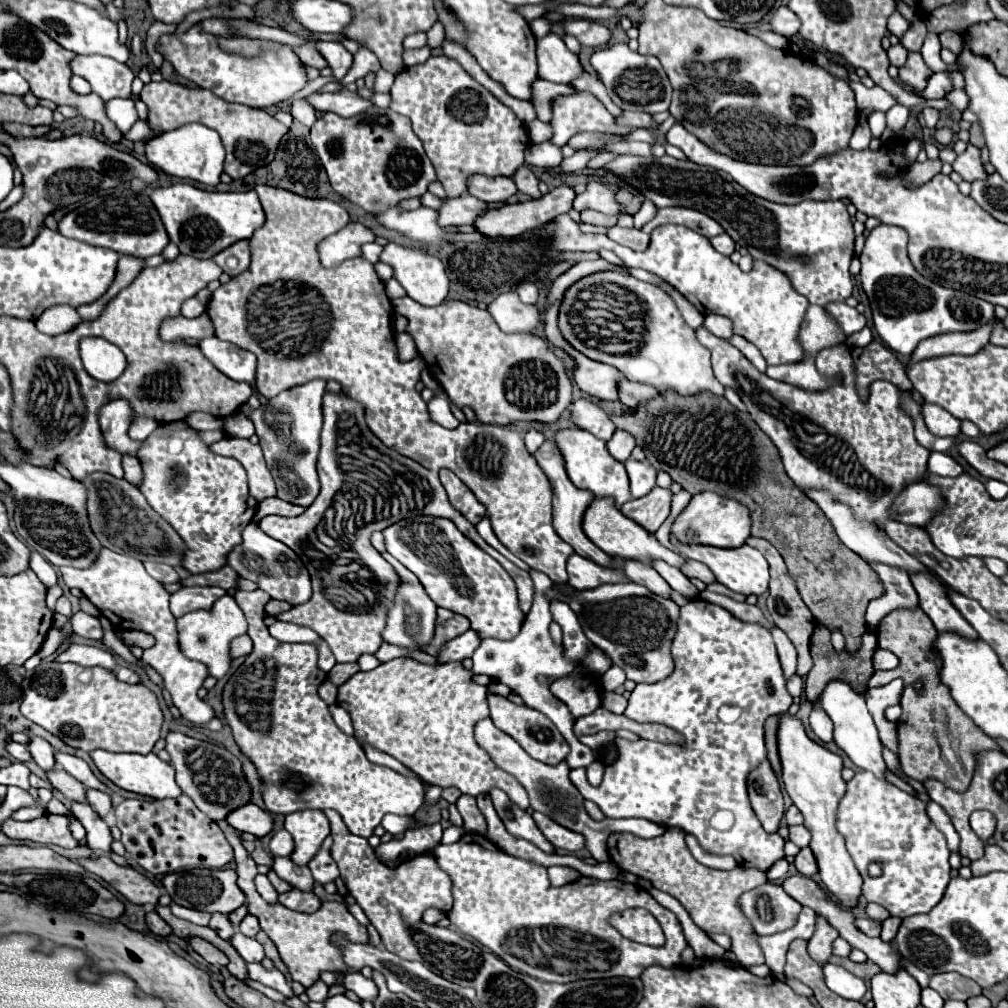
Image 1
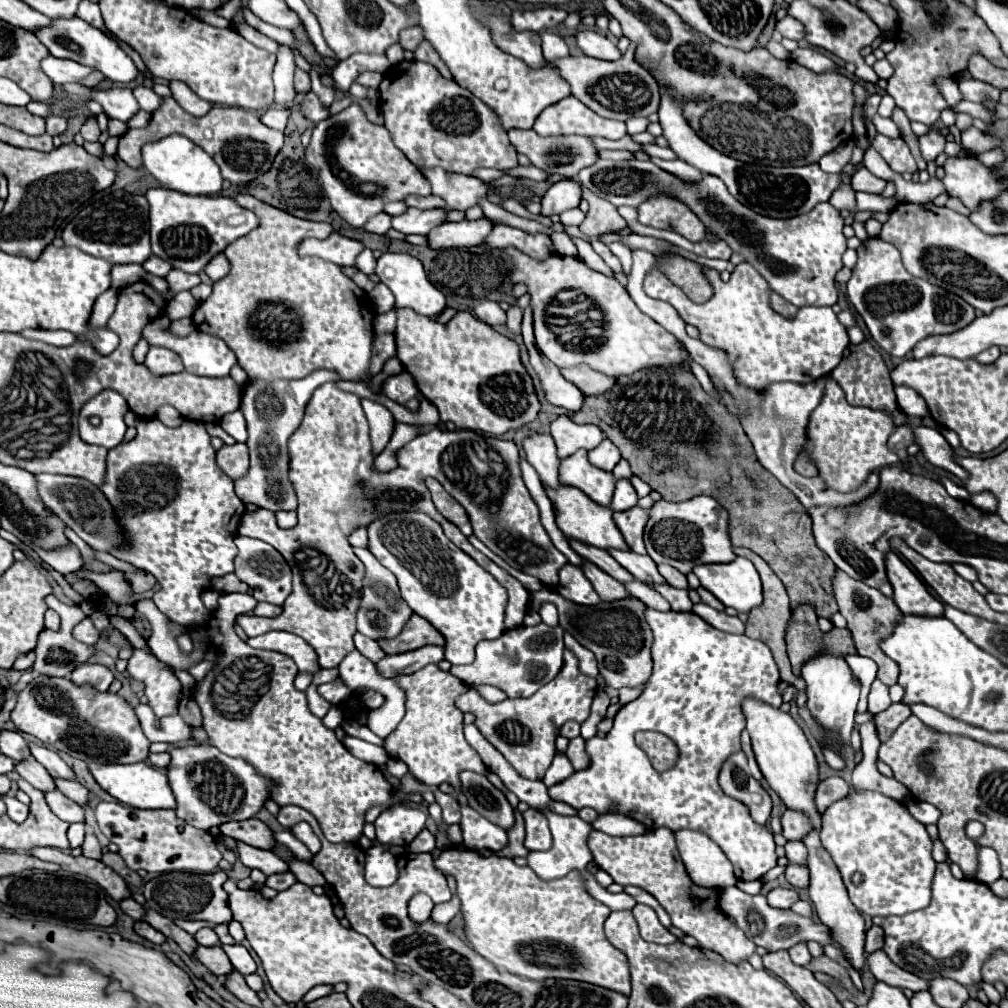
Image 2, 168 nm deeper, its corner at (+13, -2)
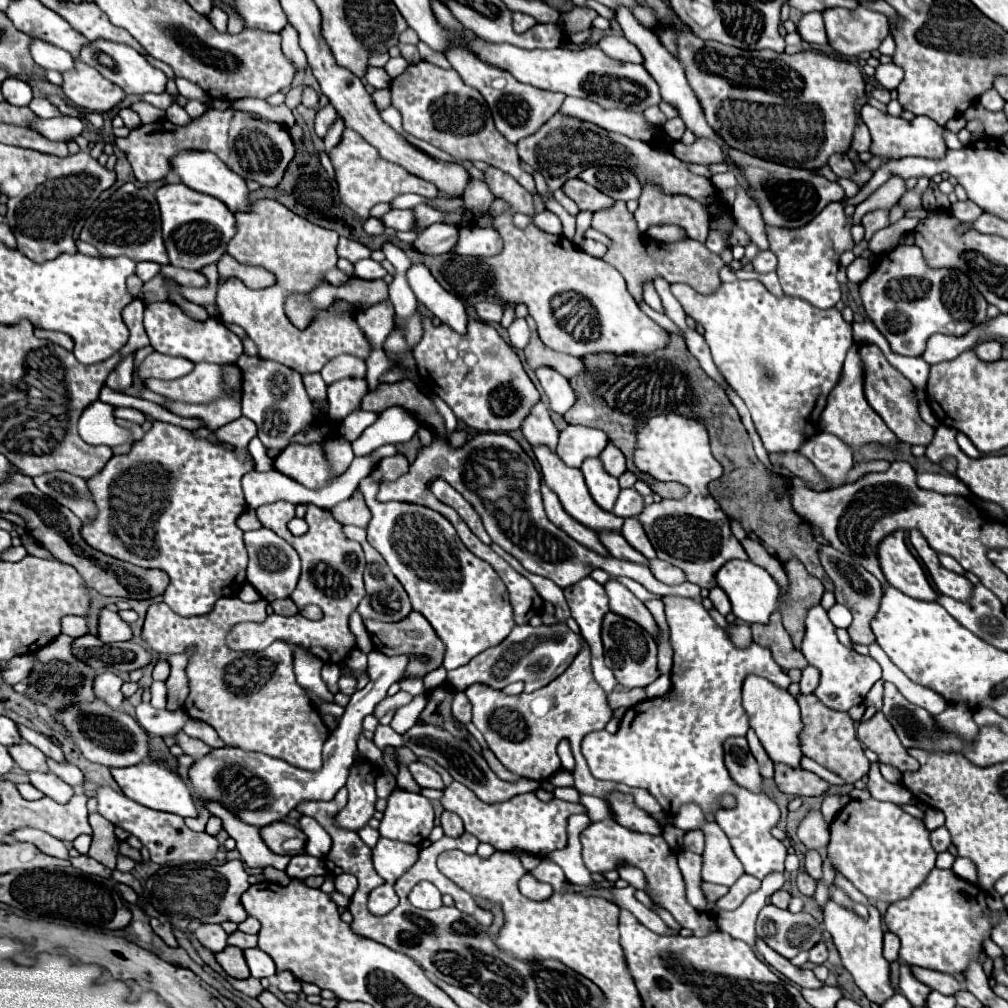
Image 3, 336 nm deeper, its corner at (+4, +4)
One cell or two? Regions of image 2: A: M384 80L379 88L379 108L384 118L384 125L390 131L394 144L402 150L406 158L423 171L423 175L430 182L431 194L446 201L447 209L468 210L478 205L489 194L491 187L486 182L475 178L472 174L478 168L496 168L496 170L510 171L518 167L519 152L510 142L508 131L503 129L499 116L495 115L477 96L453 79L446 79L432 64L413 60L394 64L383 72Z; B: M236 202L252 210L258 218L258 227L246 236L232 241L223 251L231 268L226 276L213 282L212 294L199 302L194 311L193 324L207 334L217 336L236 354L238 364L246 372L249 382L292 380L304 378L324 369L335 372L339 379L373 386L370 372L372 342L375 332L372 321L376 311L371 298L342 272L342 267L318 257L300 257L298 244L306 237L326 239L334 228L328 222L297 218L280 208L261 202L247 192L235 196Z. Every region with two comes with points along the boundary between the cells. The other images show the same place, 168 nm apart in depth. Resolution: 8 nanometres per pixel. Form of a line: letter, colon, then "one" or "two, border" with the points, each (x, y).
A: two, border (423, 171), (426, 168), (441, 167), (446, 171), (471, 175)
B: one

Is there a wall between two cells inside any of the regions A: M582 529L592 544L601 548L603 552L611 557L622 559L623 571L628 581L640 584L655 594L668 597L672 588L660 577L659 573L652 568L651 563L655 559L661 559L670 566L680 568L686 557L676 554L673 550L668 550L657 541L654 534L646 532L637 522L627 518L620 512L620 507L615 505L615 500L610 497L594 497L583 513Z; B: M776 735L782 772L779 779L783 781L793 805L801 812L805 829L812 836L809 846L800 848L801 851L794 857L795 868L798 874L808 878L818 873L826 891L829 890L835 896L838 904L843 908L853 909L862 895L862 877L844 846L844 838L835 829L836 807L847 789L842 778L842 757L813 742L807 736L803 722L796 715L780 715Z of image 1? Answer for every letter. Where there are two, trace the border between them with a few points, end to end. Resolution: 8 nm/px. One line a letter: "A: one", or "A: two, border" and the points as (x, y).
A: two, border (622, 559), (638, 559), (649, 565)
B: two, border (807, 847), (812, 851), (818, 872)

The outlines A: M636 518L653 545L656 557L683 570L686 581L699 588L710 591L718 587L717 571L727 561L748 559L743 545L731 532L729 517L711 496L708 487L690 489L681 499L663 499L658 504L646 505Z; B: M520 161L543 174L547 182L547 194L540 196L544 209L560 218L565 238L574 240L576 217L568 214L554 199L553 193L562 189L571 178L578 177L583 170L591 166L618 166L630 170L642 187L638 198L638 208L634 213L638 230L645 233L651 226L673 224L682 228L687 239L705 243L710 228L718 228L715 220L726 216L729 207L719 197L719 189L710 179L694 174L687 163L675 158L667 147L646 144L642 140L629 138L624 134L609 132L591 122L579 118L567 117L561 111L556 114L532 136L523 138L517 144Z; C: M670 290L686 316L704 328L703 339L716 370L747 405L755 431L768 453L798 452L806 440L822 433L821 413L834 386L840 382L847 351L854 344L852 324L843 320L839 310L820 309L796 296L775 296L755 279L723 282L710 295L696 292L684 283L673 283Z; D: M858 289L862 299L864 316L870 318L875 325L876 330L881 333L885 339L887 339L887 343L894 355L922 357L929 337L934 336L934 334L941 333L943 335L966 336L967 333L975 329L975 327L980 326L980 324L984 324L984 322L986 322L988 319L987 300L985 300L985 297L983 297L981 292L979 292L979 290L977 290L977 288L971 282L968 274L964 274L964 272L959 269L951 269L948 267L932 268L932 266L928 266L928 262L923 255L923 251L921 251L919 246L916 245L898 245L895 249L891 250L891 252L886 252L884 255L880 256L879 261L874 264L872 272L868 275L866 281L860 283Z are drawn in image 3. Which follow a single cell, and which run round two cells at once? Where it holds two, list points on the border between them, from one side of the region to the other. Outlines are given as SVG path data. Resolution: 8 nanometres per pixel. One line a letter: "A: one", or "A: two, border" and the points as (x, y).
A: one
B: two, border (642, 187), (654, 184), (664, 193), (693, 197), (706, 212), (710, 227)
C: one
D: one

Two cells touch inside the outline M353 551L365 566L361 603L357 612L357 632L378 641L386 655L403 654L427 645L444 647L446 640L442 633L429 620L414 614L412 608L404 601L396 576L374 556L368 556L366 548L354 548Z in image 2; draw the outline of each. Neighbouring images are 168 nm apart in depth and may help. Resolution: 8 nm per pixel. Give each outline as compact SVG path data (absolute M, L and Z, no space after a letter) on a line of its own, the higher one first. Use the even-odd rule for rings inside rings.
M354 548L353 551L365 566L361 603L357 612L357 632L375 641L399 636L414 611L402 598L396 576L374 556L368 556L366 548Z
M413 614L399 636L379 640L378 645L386 655L403 654L427 645L445 645L444 636L429 620Z

